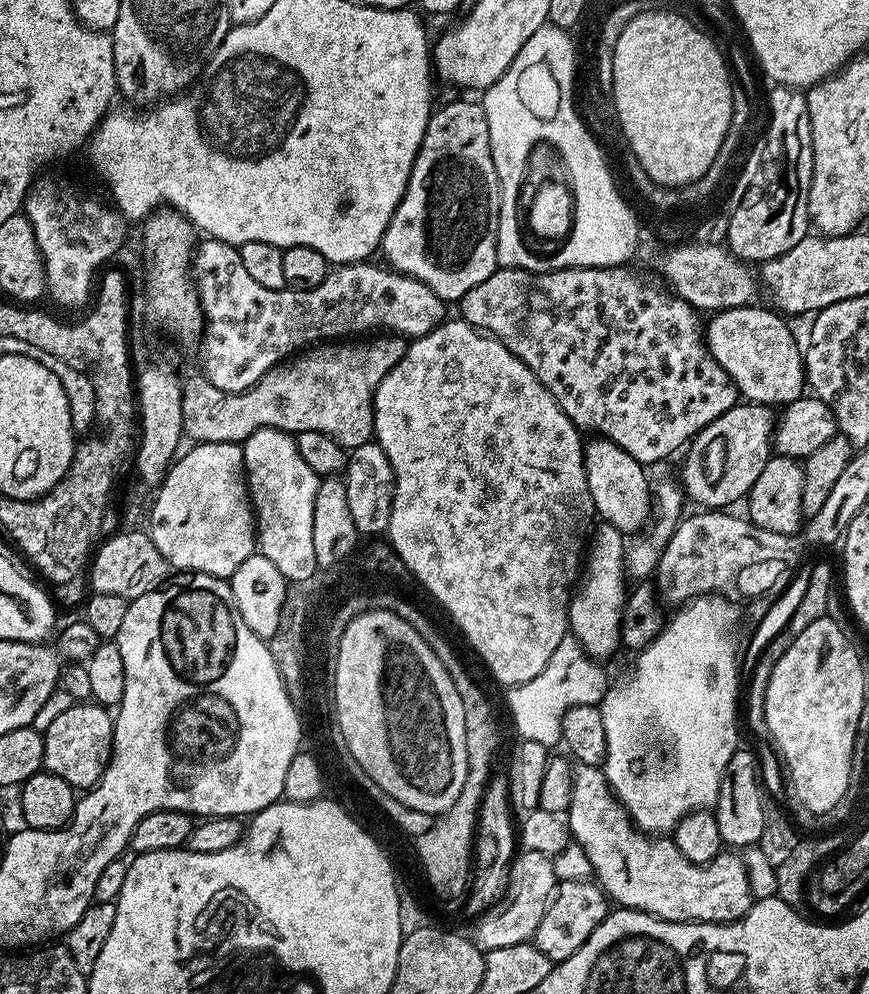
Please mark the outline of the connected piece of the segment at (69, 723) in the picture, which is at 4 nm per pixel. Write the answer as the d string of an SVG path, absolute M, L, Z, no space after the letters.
M95 702L73 703L66 714L54 718L43 732L44 766L43 771L52 772L62 778L74 790L93 788L106 770L108 759L112 757L112 730L114 716L109 709Z

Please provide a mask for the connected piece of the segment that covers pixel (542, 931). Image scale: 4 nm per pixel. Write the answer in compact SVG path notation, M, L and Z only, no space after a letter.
M591 879L560 880L558 891L548 903L546 914L542 914L542 922L538 922L538 930L534 943L546 958L559 962L570 958L598 930L600 923L607 918L610 911L610 901L604 895L603 888Z

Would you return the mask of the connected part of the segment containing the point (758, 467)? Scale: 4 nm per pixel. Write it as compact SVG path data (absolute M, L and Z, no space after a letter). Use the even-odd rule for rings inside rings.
M737 402L726 414L714 418L698 435L692 437L683 453L684 465L679 479L685 497L704 510L724 510L728 504L745 499L749 490L758 482L758 474L773 455L772 433L777 417L767 404ZM688 452L688 453L687 453ZM684 479L684 480L683 480Z

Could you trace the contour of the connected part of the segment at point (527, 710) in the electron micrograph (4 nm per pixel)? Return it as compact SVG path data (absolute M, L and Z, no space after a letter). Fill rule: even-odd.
M569 634L558 642L554 654L550 654L550 662L542 666L542 674L530 682L511 685L508 692L508 712L512 715L512 724L516 727L520 740L547 741L548 736L560 736L559 723L548 724L548 704L557 710L573 704L596 704L599 701L600 688L592 684L596 680L597 661L585 652L584 647L575 636Z

